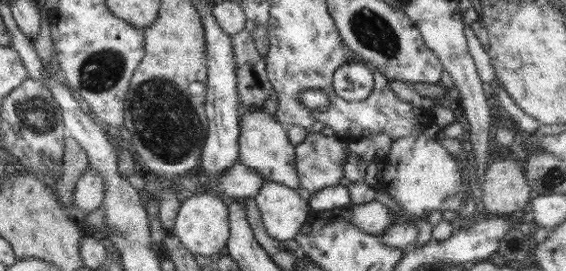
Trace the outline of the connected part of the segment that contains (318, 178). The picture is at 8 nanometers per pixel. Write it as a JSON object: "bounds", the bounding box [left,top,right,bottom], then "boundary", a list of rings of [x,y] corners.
{"bounds":[296,131,349,193],"boundary":[[[327,131],[308,133],[296,147],[301,186],[314,193],[338,185],[344,178],[349,142]]]}

